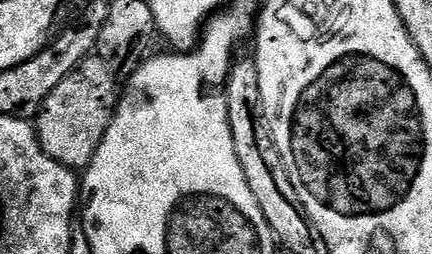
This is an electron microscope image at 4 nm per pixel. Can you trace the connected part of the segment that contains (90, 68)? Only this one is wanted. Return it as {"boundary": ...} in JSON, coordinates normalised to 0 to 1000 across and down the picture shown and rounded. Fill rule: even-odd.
{"boundary":[[[206,220],[132,327],[123,374],[90,425],[90,453],[76,476],[81,535],[100,591],[155,665],[199,669],[215,610],[225,610],[225,579],[234,579],[243,516],[266,465],[266,421],[280,378],[280,335],[266,319],[273,319],[269,291],[234,228]]]}

